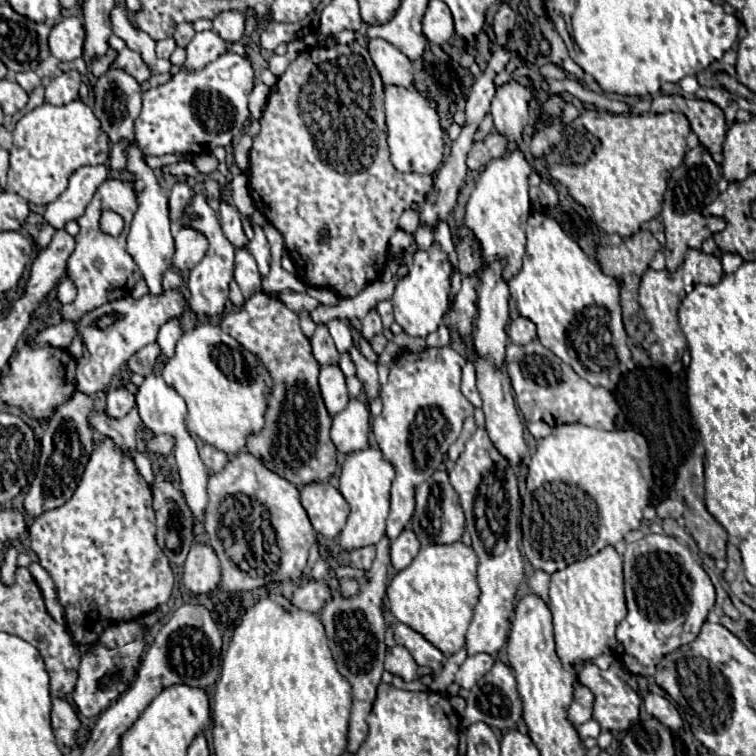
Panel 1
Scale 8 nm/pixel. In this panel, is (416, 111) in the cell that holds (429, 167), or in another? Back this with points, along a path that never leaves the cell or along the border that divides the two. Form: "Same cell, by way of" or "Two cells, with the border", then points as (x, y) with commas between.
Same cell, by way of (413, 139)

